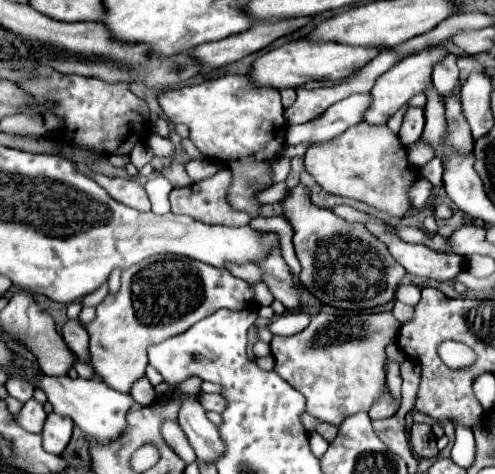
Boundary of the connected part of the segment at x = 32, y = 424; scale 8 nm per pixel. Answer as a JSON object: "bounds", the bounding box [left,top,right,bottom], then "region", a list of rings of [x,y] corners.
{"bounds":[14,398,46,434],"region":[[[30,398],[24,408],[20,410],[20,414],[14,416],[14,420],[18,420],[18,424],[22,428],[26,428],[28,432],[34,432],[38,430],[38,434],[42,432],[42,426],[46,422],[46,412],[42,408],[42,404],[38,404],[34,398]]]}

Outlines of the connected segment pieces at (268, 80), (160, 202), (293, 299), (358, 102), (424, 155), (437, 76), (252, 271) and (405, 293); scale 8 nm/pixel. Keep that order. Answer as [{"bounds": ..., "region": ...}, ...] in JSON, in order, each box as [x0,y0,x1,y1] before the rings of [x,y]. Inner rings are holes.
[{"bounds":[248,40,380,90],"region":[[[296,40],[282,44],[280,48],[274,48],[252,64],[248,76],[254,78],[254,82],[262,82],[262,86],[274,86],[276,90],[282,88],[300,88],[312,80],[344,80],[350,76],[354,70],[360,70],[366,66],[372,58],[376,58],[380,50],[376,48],[360,48],[360,46],[348,46],[348,44],[338,44],[338,42],[306,42]]]},{"bounds":[146,178,172,214],"region":[[[152,178],[150,182],[146,182],[146,194],[152,202],[152,212],[154,214],[166,214],[170,212],[170,202],[168,202],[168,194],[172,190],[172,184],[166,178]]]},{"bounds":[256,250,300,308],"region":[[[274,250],[270,258],[256,264],[262,268],[262,282],[270,288],[274,300],[280,300],[286,308],[296,308],[300,304],[300,294],[292,284],[290,268],[284,264],[280,250]]]},{"bounds":[286,94,370,146],"region":[[[352,94],[336,104],[332,104],[324,114],[318,118],[300,124],[300,126],[288,126],[286,128],[286,144],[298,146],[298,144],[322,144],[328,140],[334,140],[346,128],[362,122],[362,114],[370,104],[368,94]]]},{"bounds":[408,142,434,166],"region":[[[416,142],[414,146],[408,146],[408,162],[412,164],[412,166],[424,166],[426,162],[430,162],[434,158],[434,152],[432,152],[432,148],[428,146],[428,144],[424,144],[424,142]]]},{"bounds":[432,54,458,96],"region":[[[448,54],[442,62],[438,62],[438,66],[434,66],[432,82],[442,96],[448,96],[452,92],[458,82],[458,66],[454,54]]]},{"bounds":[226,264,260,282],"region":[[[226,264],[226,270],[234,274],[236,278],[242,278],[246,282],[258,282],[260,280],[260,268],[256,264]]]},{"bounds":[396,284,420,306],"region":[[[400,284],[400,286],[396,288],[396,300],[414,306],[414,304],[420,300],[420,288],[414,286],[414,284],[408,284],[408,286]]]}]

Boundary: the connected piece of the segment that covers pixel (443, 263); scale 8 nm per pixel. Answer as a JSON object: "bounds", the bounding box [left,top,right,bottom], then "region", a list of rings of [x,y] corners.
{"bounds":[366,220,464,282],"region":[[[382,220],[368,222],[366,228],[388,246],[396,262],[400,262],[410,274],[442,282],[454,280],[464,270],[463,256],[441,253],[422,244],[402,242],[402,238],[388,230]]]}

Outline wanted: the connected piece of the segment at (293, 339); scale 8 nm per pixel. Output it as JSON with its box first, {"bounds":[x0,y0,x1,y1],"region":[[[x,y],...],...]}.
{"bounds":[272,312,400,426],"region":[[[392,312],[380,314],[348,314],[348,316],[334,316],[334,314],[316,314],[310,320],[310,326],[294,336],[274,336],[272,356],[276,360],[274,370],[302,396],[306,398],[306,412],[316,416],[322,422],[340,426],[342,420],[356,412],[368,412],[376,398],[384,392],[386,374],[384,374],[384,348],[394,342],[400,322],[392,316]]]}

